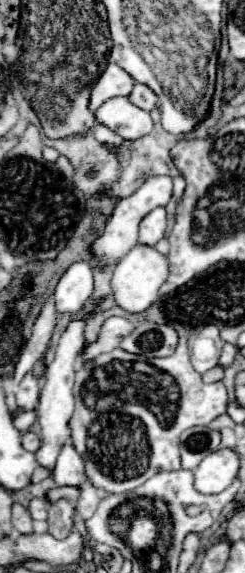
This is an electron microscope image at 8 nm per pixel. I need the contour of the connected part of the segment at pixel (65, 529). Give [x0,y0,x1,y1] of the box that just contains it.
[49,500,73,538]

